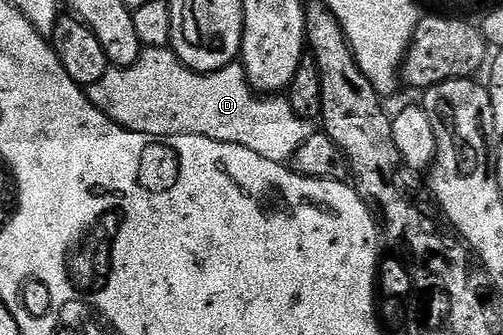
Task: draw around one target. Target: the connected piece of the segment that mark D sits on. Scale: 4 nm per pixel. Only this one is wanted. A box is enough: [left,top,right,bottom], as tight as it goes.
[86,47,312,163]

